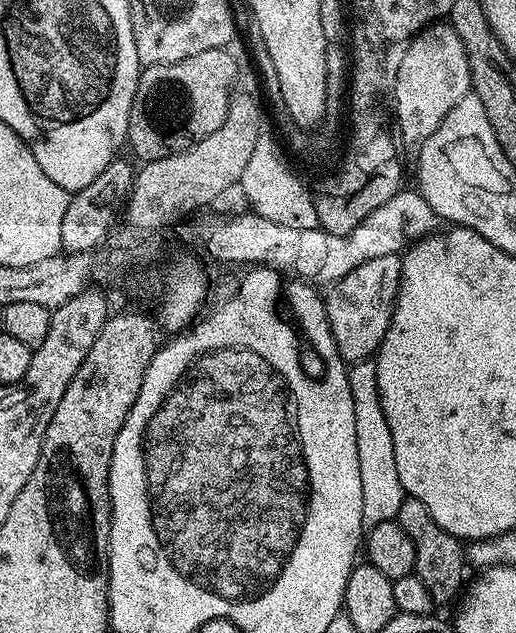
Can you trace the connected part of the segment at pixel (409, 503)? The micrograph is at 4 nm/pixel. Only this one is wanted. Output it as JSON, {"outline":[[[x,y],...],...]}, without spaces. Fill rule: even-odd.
{"outline":[[[413,496],[404,499],[395,521],[408,535],[410,542],[414,542],[414,554],[416,555],[414,575],[422,578],[422,582],[426,582],[426,586],[432,589],[433,605],[440,606],[440,604],[448,603],[451,605],[461,595],[466,584],[466,576],[464,580],[465,545],[454,534],[442,530],[442,526],[438,526],[438,522],[430,518],[430,510],[426,510],[426,506],[422,506],[422,502],[418,502],[418,498]],[[443,584],[444,588],[440,588]]]}

